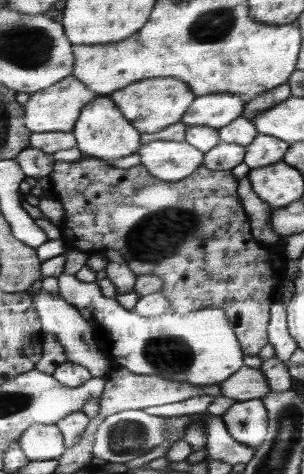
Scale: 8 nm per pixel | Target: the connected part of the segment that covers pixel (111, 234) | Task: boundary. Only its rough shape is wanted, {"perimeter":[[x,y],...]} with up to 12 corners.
{"perimeter":[[56,160],[67,248],[271,344],[279,273],[232,170]]}

